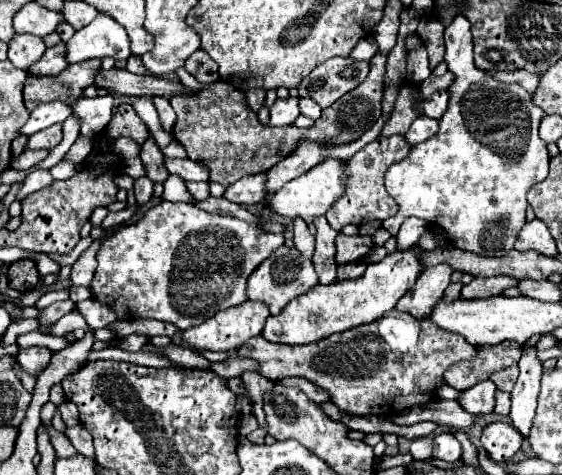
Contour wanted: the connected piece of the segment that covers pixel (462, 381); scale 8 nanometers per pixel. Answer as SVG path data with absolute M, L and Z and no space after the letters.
M504 341L501 345L477 346L478 356L468 361L458 361L450 365L444 373L444 381L458 391L466 391L480 381L486 381L492 373L506 369L520 361L522 348L514 341Z

